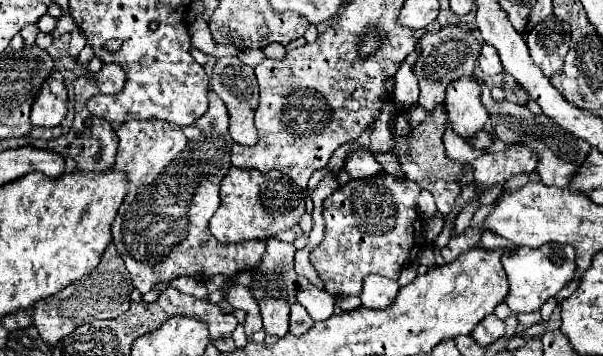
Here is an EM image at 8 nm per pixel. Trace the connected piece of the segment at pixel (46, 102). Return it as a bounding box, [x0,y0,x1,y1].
[30,73,68,127]

